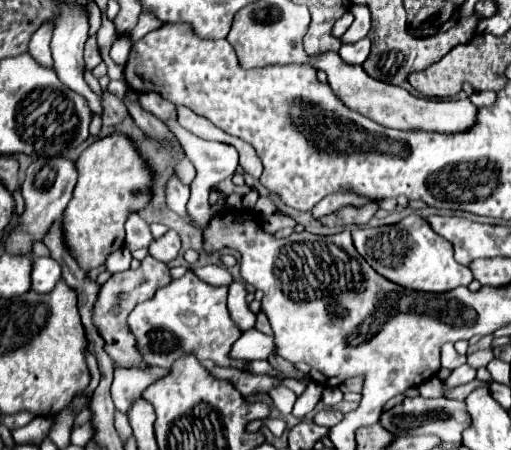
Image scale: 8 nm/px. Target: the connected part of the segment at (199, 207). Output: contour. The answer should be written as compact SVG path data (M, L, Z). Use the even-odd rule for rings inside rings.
M167 120L164 124L179 138L185 156L193 162L193 166L197 170L197 174L195 174L195 178L191 182L191 198L189 198L189 204L187 204L187 212L199 226L203 226L203 224L209 222L209 188L235 174L235 170L239 166L237 164L237 150L231 144L209 142L209 140L197 138L195 134L187 132L176 120Z

